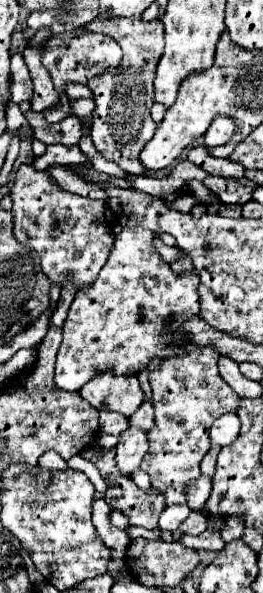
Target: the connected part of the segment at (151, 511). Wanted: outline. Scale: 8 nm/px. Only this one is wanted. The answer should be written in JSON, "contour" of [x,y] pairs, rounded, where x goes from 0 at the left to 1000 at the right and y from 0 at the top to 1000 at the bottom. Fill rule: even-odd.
{"contour":[[[323,757],[308,767],[316,767],[316,771],[338,771],[338,774],[361,781],[361,788],[376,791],[376,798],[392,801],[392,808],[407,811],[414,825],[407,825],[407,831],[399,831],[399,845],[407,845],[414,855],[460,862],[460,865],[490,875],[490,885],[536,885],[536,889],[551,889],[551,892],[597,892],[597,875],[605,875],[612,862],[627,858],[627,835],[620,835],[612,828],[597,828],[597,825],[582,825],[582,821],[574,821],[567,828],[536,828],[536,825],[506,815],[498,804],[468,801],[468,798],[452,794],[445,781],[437,781],[437,757],[392,757],[384,767],[354,767],[346,757]]]}

